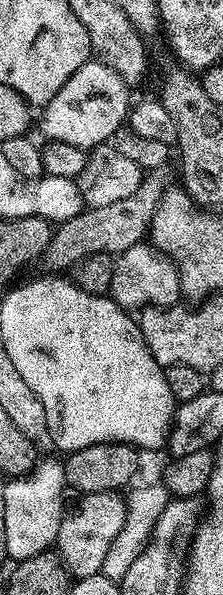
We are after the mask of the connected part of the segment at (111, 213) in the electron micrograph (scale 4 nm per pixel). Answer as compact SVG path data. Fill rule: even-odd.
M162 170L149 171L143 177L137 194L124 196L124 200L115 200L112 204L84 208L72 220L57 223L48 248L42 253L40 266L46 272L70 272L84 256L108 254L117 256L132 248L147 237L150 220L164 193Z

